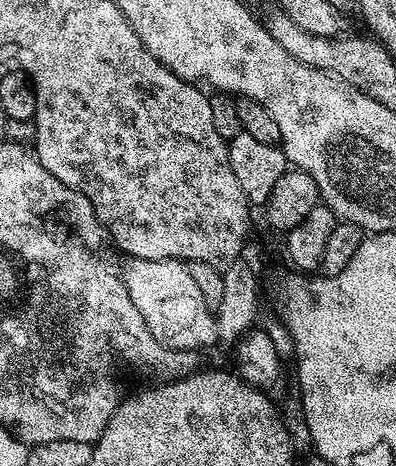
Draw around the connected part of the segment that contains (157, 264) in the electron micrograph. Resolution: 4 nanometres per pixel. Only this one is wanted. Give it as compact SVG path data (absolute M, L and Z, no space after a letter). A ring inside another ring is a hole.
M128 258L128 262L121 267L123 284L129 289L129 297L133 297L133 305L141 309L141 317L145 317L145 325L149 325L149 333L157 337L172 351L202 352L202 347L216 346L218 337L218 321L212 304L201 297L199 288L193 282L187 263L177 259L135 259Z

